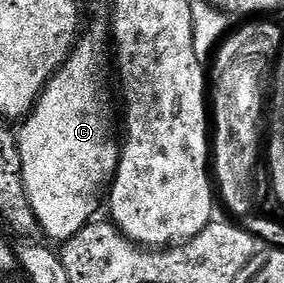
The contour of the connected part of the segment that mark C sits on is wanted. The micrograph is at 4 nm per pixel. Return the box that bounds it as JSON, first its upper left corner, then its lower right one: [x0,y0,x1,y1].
[17,22,120,241]

